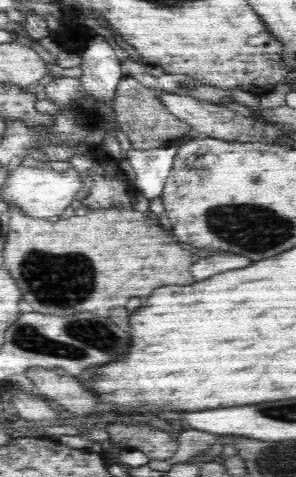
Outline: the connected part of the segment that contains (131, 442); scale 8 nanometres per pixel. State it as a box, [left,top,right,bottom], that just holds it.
[106,424,177,460]

